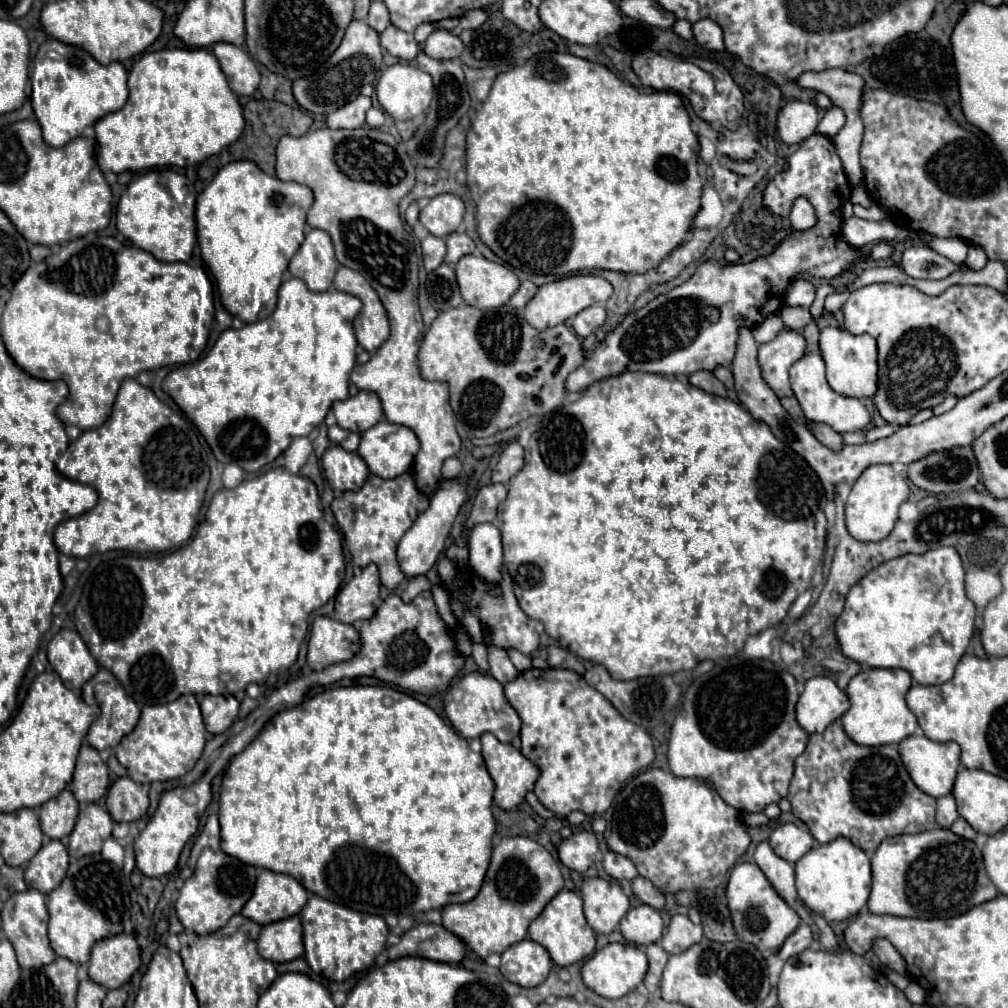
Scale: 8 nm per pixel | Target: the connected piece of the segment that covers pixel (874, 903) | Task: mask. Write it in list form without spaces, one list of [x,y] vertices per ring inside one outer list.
[[[932,829],[916,835],[896,835],[884,839],[872,857],[872,891],[868,899],[868,909],[878,915],[898,915],[898,917],[920,917],[920,919],[944,919],[956,917],[972,907],[998,897],[996,885],[990,881],[982,853],[974,841],[954,835],[950,829]]]

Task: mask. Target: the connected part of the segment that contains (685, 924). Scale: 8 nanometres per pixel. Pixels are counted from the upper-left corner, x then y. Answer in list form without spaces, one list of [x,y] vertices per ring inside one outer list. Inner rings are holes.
[[[674,915],[658,943],[664,947],[664,951],[668,951],[668,955],[678,955],[684,953],[690,945],[698,943],[702,937],[702,925],[694,925],[688,915]]]

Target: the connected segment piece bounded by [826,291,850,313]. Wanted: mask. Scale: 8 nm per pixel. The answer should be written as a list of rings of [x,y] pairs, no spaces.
[[[850,291],[828,295],[828,297],[826,297],[826,309],[828,309],[828,311],[832,311],[832,313],[834,313],[836,309],[840,309],[840,307],[842,307],[842,303],[848,299],[848,293],[850,293]]]

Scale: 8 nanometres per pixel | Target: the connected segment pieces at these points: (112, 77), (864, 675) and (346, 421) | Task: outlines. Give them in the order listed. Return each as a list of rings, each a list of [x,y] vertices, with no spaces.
[[[46,41],[34,59],[32,69],[32,107],[42,127],[44,141],[50,147],[62,147],[74,137],[82,135],[88,125],[94,125],[104,115],[124,107],[128,99],[128,71],[122,63],[100,65],[90,53],[80,47]]]
[[[866,669],[852,677],[846,687],[850,709],[842,715],[846,735],[860,745],[894,745],[910,737],[918,729],[916,715],[908,709],[904,697],[912,685],[912,677],[904,669]]]
[[[360,391],[354,397],[336,401],[332,405],[332,411],[336,415],[338,425],[354,433],[364,433],[366,429],[376,425],[384,415],[380,399],[372,391]]]

